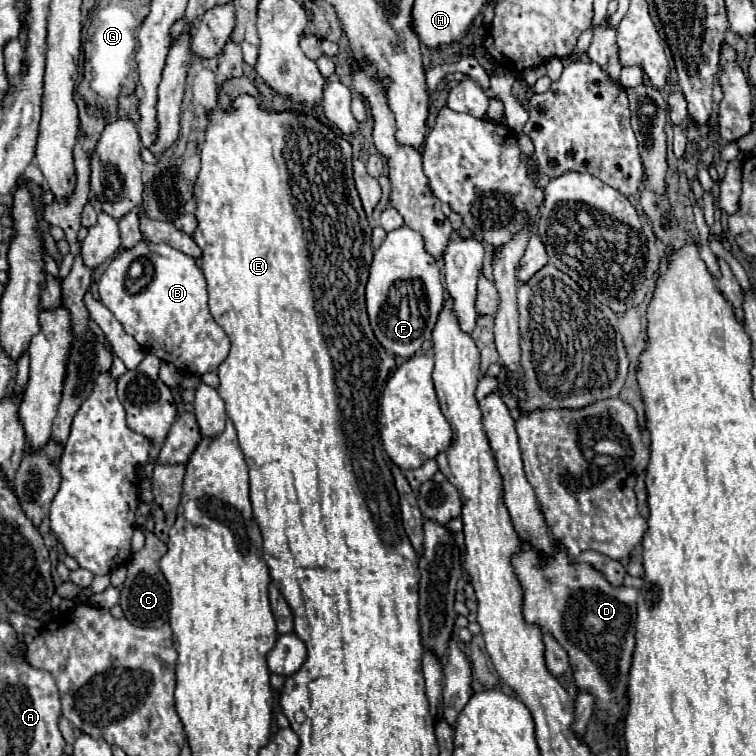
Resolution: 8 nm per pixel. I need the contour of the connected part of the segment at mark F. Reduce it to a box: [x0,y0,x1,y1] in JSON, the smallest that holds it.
[367,225,445,357]

